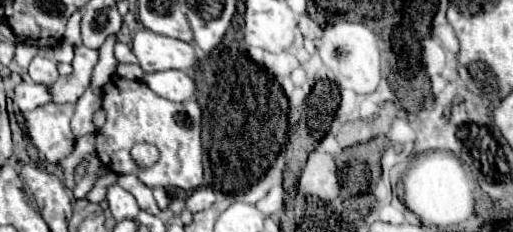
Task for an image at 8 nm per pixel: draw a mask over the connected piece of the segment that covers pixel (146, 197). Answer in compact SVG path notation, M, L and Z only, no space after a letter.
M118 176L118 184L136 198L140 210L146 210L146 212L150 212L154 216L160 216L160 210L156 206L152 190L148 186L144 186L138 178L134 178L134 176Z

